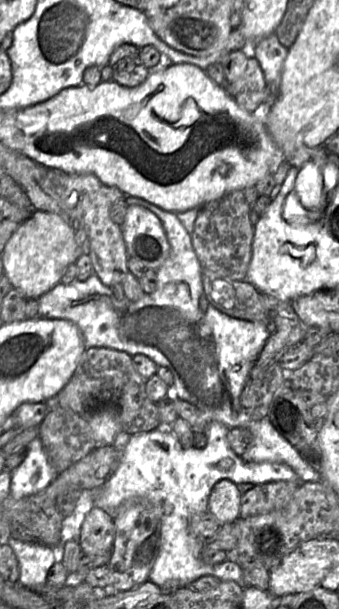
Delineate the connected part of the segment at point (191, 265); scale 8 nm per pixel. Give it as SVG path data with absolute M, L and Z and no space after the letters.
M126 196L129 205L140 205L151 210L162 222L170 245L170 252L165 262L157 270L157 287L153 293L145 294L138 301L118 300L111 287L102 283L93 273L85 281L75 280L71 284L58 283L53 289L40 296L40 318L65 319L74 323L80 330L86 348L106 347L124 351L130 356L144 354L158 366L168 368L173 374L172 394L183 401L196 406L206 421L219 421L229 428L248 429L253 436L253 443L241 457L245 462L272 462L286 464L296 473L300 482L321 481L321 475L308 465L292 445L275 429L268 416L253 420L243 410L240 397L247 383L249 372L268 338L272 333L270 325L237 319L209 305L205 312L199 309L199 298L204 294L202 265L195 253L191 234L179 221L176 213L166 211L143 199Z

